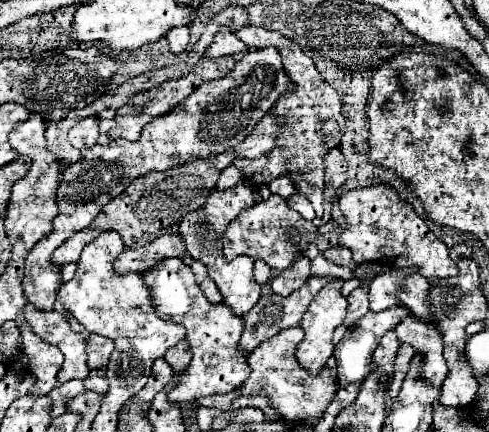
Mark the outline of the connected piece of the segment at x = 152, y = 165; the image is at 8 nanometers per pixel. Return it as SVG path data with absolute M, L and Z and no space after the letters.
M275 48L253 50L235 62L235 68L227 76L201 84L171 112L151 120L137 142L109 140L105 146L95 144L91 148L83 148L81 158L61 174L57 188L59 214L53 218L51 234L27 254L23 278L27 302L39 310L53 308L55 296L61 288L59 266L51 264L53 250L59 248L73 232L87 228L109 200L125 192L131 180L145 176L147 172L165 172L179 164L209 158L237 146L251 134L251 128L255 128L263 114L269 112L279 94L291 88L293 84L287 80L281 66L281 54Z

